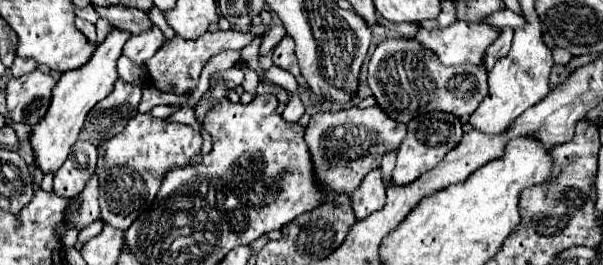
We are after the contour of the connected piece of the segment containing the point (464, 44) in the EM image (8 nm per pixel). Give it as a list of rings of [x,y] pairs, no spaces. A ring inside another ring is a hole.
[[[457,20],[449,28],[439,28],[431,32],[419,28],[415,40],[419,40],[421,44],[427,44],[427,48],[437,52],[439,60],[445,66],[453,66],[453,64],[483,64],[485,50],[497,40],[497,36],[499,36],[499,30],[489,24],[463,24]]]

